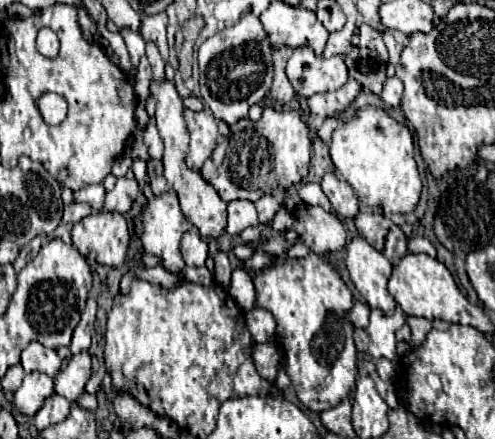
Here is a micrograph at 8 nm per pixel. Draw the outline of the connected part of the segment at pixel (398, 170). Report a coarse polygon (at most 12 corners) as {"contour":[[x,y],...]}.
{"contour":[[378,106],[334,130],[330,156],[358,200],[416,208],[414,134]]}

